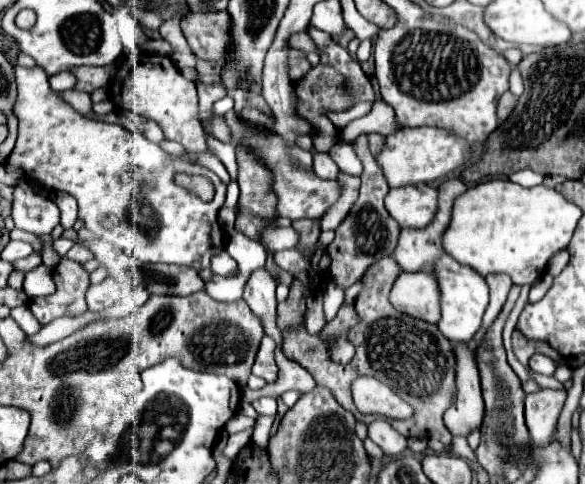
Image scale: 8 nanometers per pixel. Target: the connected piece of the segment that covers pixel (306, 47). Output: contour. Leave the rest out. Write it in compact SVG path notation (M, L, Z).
M303 33L303 35L297 35L295 39L291 39L291 45L295 47L295 49L299 49L299 51L311 51L311 53L315 53L315 41L307 35L307 33Z

